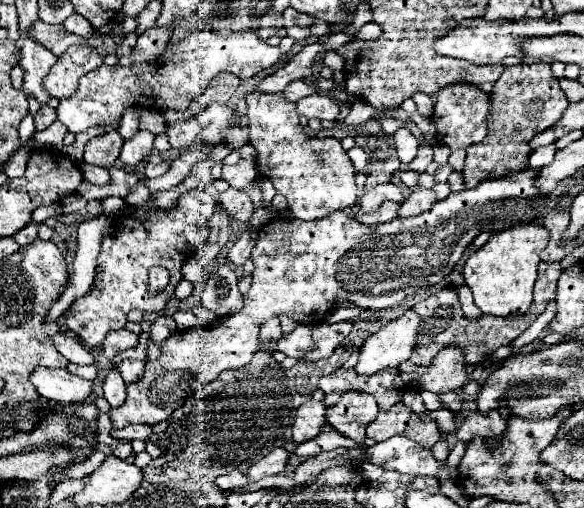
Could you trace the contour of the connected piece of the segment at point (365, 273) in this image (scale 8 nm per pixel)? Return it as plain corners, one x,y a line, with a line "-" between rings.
526,169
522,177
504,177
482,181
476,189
466,189
460,193
450,193
446,199
436,201
434,207
416,217
398,217
390,223
380,225
364,225
356,217
348,217
342,211
330,213
324,219
302,221
296,217
276,217
266,227
260,229
256,245
252,249
252,285
244,299
244,309
236,315
216,319
208,329
186,329
176,331
172,337
162,341
160,357
154,361
146,361
146,371
140,381
128,385
128,399
122,407
110,409
112,427
122,429
130,423
156,425
170,417
178,405
194,391
210,381
214,381
226,369
238,369
248,365
258,351
258,331
260,325
274,317
286,315
294,323
318,325
340,301
350,301
362,309
390,309
396,307
406,295
412,295
416,289
426,289
430,285
440,283
444,277
452,273
456,263
460,261
466,247
474,241
482,231
498,233
502,229
510,229
520,223
540,223
542,213
548,209
546,193
538,193
532,187
532,179
536,169

